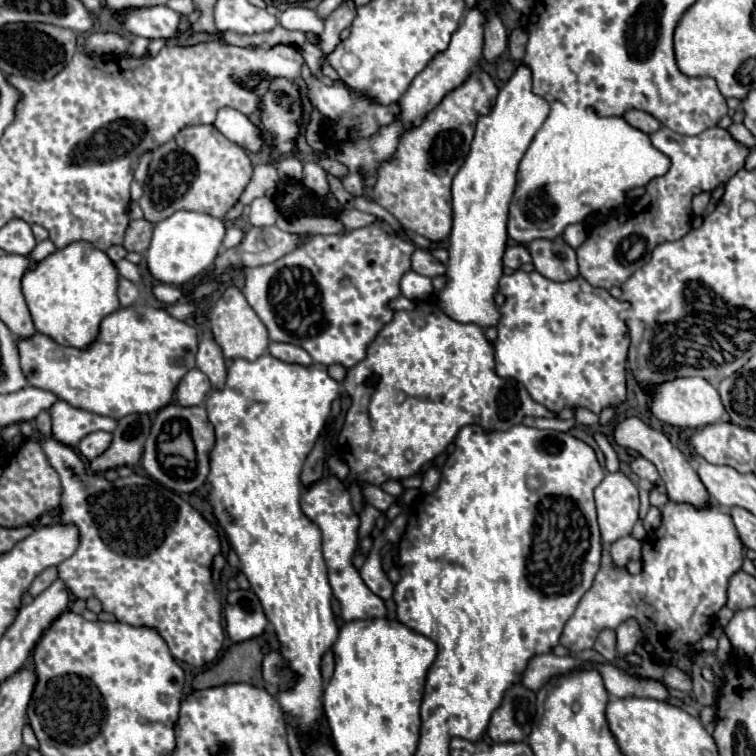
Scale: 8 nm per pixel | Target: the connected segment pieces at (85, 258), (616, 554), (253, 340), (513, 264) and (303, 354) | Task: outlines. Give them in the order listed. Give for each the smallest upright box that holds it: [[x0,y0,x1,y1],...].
[[22,242,120,348],[610,536,642,566],[210,286,268,360],[502,244,530,270],[270,342,312,366]]

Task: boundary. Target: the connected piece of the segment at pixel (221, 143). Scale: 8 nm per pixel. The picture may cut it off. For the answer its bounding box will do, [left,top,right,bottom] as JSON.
[138,126,252,224]

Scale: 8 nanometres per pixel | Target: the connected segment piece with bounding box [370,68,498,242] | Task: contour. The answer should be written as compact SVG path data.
M474 68L462 86L446 94L444 100L428 112L420 128L412 128L412 132L400 136L394 156L384 160L376 170L376 184L370 194L372 200L386 208L404 228L428 240L440 242L448 238L452 228L452 178L470 152L476 118L492 110L496 94L498 88L494 80L486 72Z

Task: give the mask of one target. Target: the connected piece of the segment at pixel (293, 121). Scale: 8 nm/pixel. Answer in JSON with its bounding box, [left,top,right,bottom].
[260,78,302,158]

